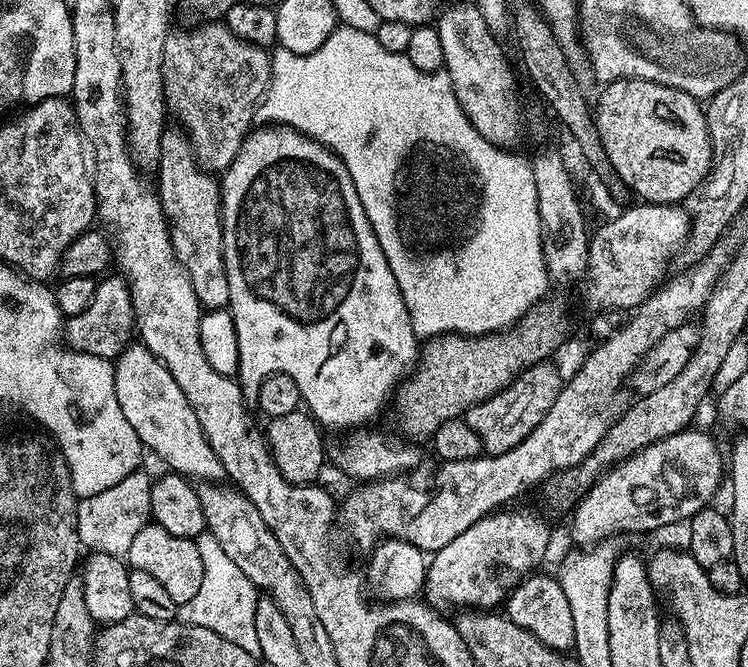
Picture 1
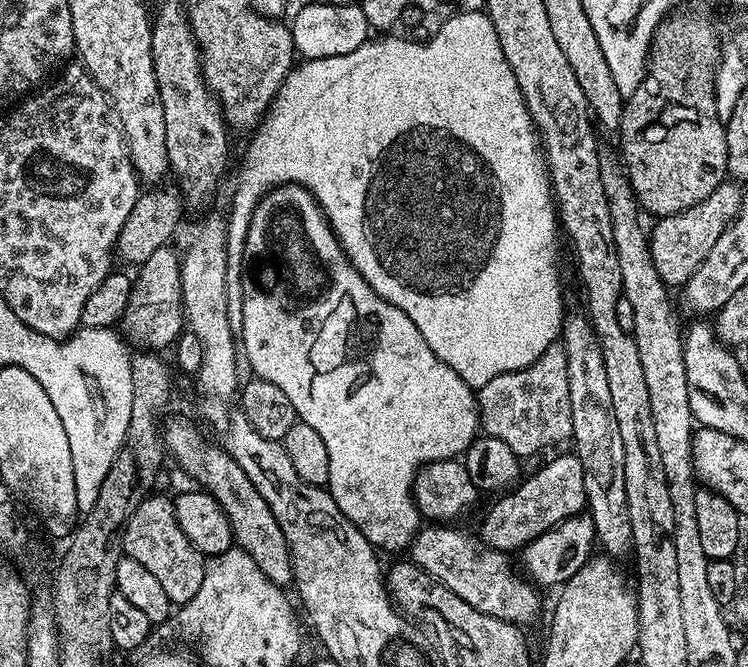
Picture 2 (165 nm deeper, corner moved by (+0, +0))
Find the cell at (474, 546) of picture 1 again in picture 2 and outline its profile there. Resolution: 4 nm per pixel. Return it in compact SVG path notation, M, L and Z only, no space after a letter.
M574 454L556 456L545 468L538 469L533 476L525 475L515 487L496 499L500 498L493 502L492 509L485 514L484 525L478 529L478 535L488 547L512 554L515 548L527 548L534 538L585 511L586 486L582 462Z

